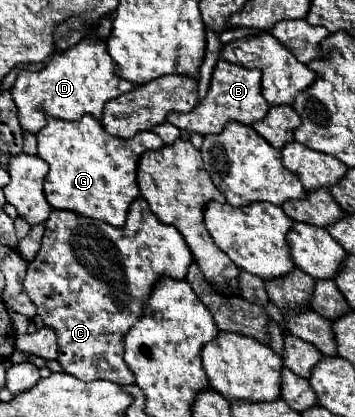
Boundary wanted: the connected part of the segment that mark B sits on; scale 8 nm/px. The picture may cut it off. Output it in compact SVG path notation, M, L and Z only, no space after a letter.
M218 60L206 98L188 114L170 112L168 122L190 134L196 132L200 136L208 136L208 134L220 134L224 130L224 126L232 120L252 126L254 122L262 120L268 114L268 110L270 110L270 106L260 92L260 70L256 70L256 68L248 70L244 66L226 62L226 60Z

